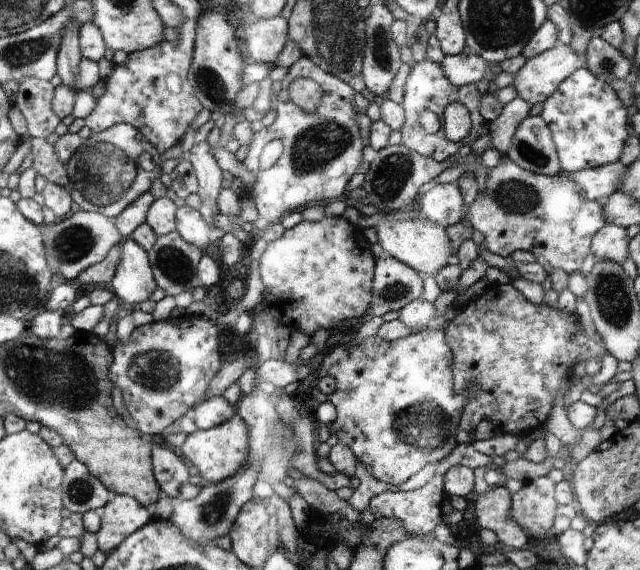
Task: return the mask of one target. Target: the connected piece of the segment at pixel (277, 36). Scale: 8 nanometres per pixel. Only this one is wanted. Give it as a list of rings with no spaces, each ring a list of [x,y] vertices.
[[[287,16],[249,17],[249,27],[245,29],[247,41],[242,43],[244,54],[256,63],[275,63],[283,48],[289,43]]]

